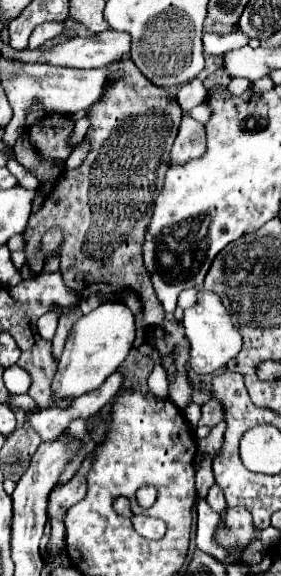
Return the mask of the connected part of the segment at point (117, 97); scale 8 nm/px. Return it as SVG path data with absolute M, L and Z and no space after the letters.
M129 58L109 68L119 72L121 78L91 108L91 126L87 130L91 152L77 170L59 176L43 208L31 214L25 230L25 254L31 270L41 272L43 256L35 256L35 246L41 242L43 232L61 228L61 274L79 298L121 292L125 288L139 294L143 302L143 316L135 316L135 348L139 348L145 340L145 328L153 328L165 320L165 310L159 306L159 298L155 298L147 268L143 268L141 250L155 200L159 190L163 190L171 162L171 146L179 132L183 112L177 102L169 100L167 90L151 84Z

